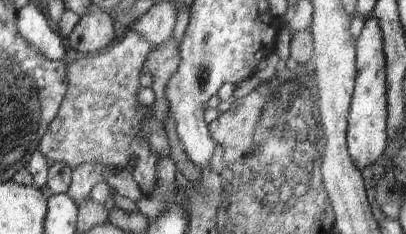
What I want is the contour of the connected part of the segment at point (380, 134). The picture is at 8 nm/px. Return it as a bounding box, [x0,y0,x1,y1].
[347,17,387,171]

